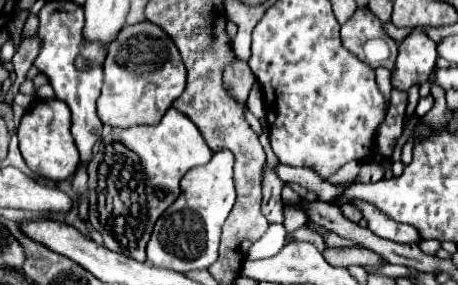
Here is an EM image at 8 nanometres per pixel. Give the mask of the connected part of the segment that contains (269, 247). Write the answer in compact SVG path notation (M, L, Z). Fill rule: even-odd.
M270 224L268 232L250 246L246 258L250 260L262 260L262 258L268 258L268 256L274 256L282 246L284 246L284 236L286 236L286 230L282 224Z

